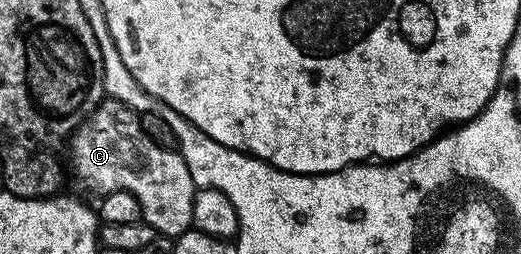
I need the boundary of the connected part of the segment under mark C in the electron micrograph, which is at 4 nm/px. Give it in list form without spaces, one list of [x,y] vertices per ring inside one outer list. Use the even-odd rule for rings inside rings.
[[[106,98],[100,106],[85,119],[71,137],[67,152],[73,155],[73,176],[89,192],[97,192],[98,197],[106,196],[115,190],[127,190],[139,198],[141,215],[158,234],[165,238],[176,238],[193,228],[193,193],[195,185],[187,162],[183,162],[181,153],[164,144],[156,144],[141,125],[141,117],[118,100]]]

